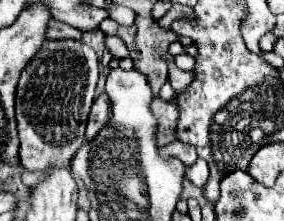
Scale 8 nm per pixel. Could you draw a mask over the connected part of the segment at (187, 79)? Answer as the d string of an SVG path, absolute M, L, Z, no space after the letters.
M169 52L164 54L164 58L166 60L168 66L168 81L170 82L173 90L177 93L182 92L194 79L194 73L192 71L185 72L181 71L174 64L174 56L172 56Z

